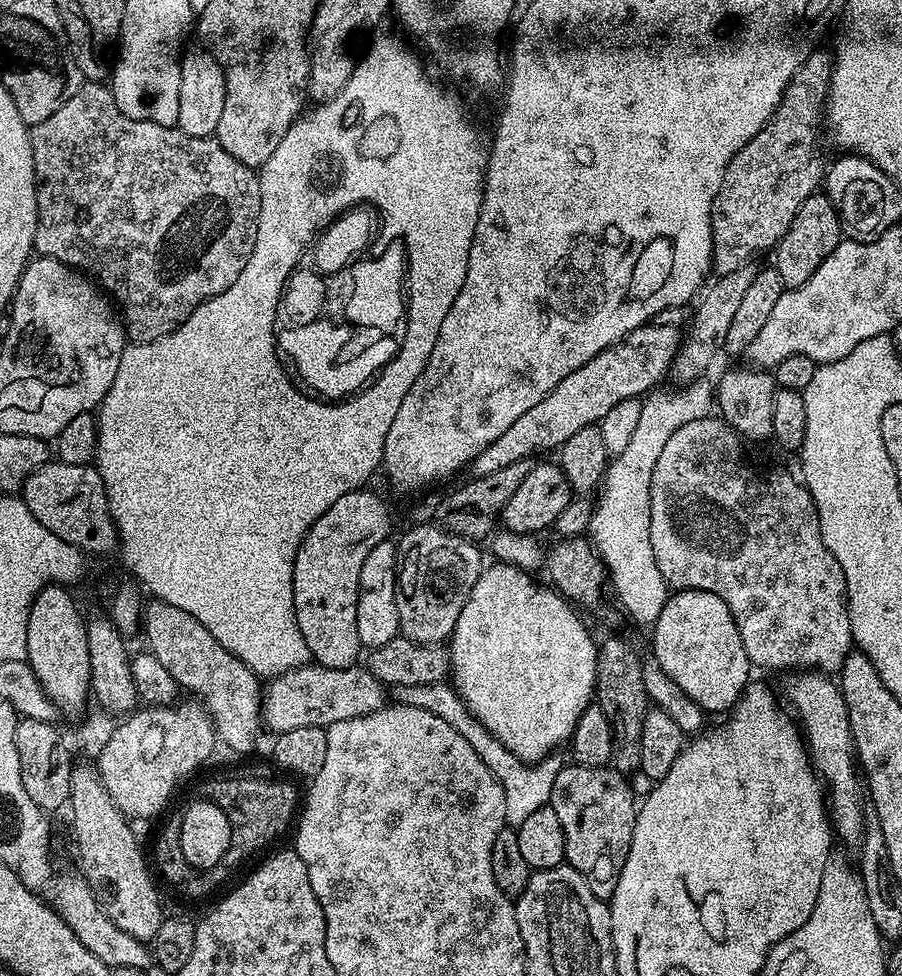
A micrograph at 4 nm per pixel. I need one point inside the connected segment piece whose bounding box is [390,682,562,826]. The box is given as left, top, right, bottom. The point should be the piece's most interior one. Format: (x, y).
(527, 787)

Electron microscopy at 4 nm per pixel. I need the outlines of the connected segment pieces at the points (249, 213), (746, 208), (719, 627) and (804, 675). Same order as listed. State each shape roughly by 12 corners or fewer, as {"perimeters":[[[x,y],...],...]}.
{"perimeters":[[[81,83],[31,125],[35,255],[131,343],[254,250],[257,169]],[[813,51],[724,168],[717,277],[775,249],[822,184],[833,53]],[[669,595],[650,652],[705,713],[750,682],[730,606]],[[800,670],[783,699],[826,785],[835,835],[855,845],[856,793],[848,707],[827,675]]]}

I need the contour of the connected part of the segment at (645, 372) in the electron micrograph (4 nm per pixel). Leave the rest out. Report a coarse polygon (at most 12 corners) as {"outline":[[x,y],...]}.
{"outline":[[649,322],[566,374],[472,476],[558,450],[653,391],[682,343]]}

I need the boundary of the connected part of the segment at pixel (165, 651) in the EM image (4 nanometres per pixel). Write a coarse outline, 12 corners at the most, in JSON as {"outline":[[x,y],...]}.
{"outline":[[152,602],[147,651],[204,705],[219,743],[250,751],[261,677],[198,618]]}

